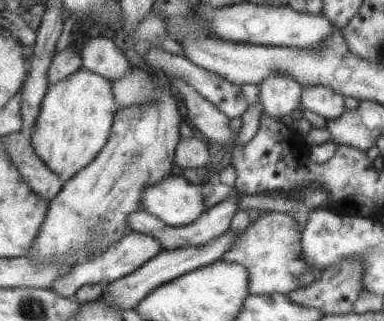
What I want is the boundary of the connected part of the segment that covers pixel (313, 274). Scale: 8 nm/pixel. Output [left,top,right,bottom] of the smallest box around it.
[218,212,322,295]

